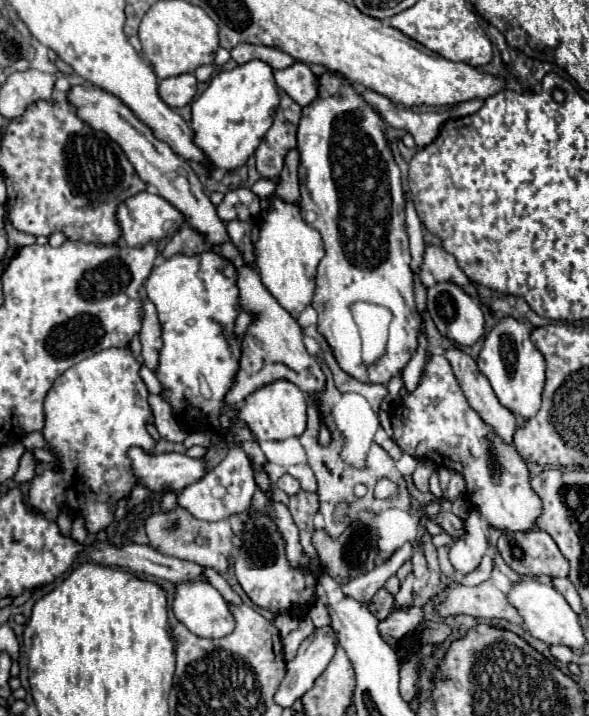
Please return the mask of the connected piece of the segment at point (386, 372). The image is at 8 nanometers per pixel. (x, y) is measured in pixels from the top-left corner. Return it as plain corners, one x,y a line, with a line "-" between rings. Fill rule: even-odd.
328,71
318,77
318,97
302,109
296,149
300,153
300,213
302,219
322,235
324,243
324,257
316,267
316,289
312,297
312,307
318,313
318,331
334,349
334,357
346,373
368,383
388,383
394,375
402,373
416,351
422,321
414,305
400,169
384,137
384,121
352,83
342,75
-
356,301
382,305
392,313
386,353
370,365
362,361
360,333
350,311
350,305

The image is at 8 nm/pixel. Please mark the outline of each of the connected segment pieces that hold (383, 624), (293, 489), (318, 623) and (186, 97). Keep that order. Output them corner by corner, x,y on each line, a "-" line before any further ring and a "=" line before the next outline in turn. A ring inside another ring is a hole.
412,605
410,609
406,611
394,611
390,617
378,621
378,633
384,637
384,639
402,639
404,635
412,633
420,621
422,621
424,613
418,605
=
282,475
278,481
276,481
276,487
282,489
286,495
296,495
300,491
300,483
292,477
292,475
=
314,603
314,605
310,607
308,615
312,617
312,621
314,621
314,627
324,627
324,625
328,625
328,623
330,623
328,611
326,611
326,609
324,609
324,605
320,605
320,603
=
184,73
184,75
176,75
176,77
168,77
162,79
158,85
160,97
166,105
174,107
184,107
188,105
198,89
198,81
192,73

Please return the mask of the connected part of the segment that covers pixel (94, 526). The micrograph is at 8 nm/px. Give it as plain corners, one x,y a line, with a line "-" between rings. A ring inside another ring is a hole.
106,349
72,365
54,381
44,401
46,425
42,433
52,445
56,461
36,467
28,505
52,519
58,517
58,507
66,505
70,513
86,519
90,533
112,523
118,499
136,485
126,449
136,445
152,451
156,445
146,431
146,421
154,421
154,417
148,407
148,389
138,371
140,363
130,349
-
110,469
118,471
116,481
106,481

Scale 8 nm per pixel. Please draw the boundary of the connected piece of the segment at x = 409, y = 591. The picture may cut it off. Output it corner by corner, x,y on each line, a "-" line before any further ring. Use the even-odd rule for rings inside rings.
409,573
401,583
399,592
394,596
394,608
401,610
409,606
413,599
413,586
420,584
412,573
-
415,584
415,585
414,585

